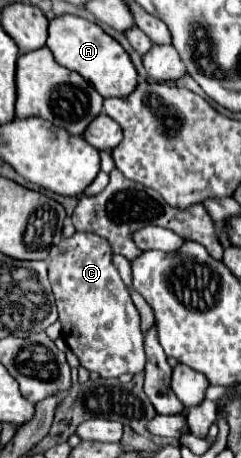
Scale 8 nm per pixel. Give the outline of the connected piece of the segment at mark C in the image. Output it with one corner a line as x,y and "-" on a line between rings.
74,233
72,237
64,237
50,249
48,279
60,313
62,337
80,359
82,367
98,373
102,379
120,377
124,373
136,375
144,371
146,355
140,315
124,281
112,265
112,251
106,239
90,233

